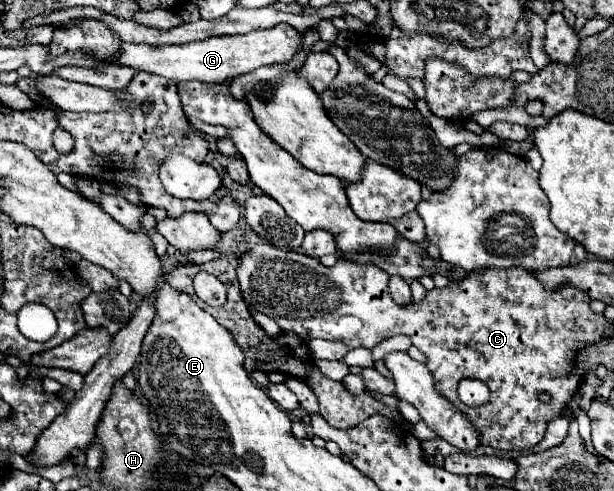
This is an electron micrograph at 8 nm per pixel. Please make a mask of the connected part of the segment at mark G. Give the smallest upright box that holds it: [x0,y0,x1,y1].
[117,24,299,84]

